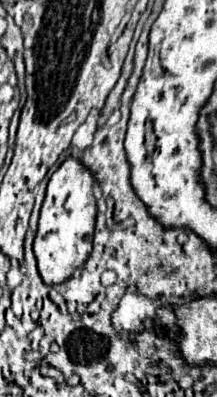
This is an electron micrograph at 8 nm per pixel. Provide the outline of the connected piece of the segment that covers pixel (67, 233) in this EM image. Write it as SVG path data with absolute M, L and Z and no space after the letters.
M74 157L64 159L48 181L34 239L34 257L44 285L60 285L68 281L76 271L80 271L80 267L84 267L84 259L88 259L92 251L97 215L96 198L92 195L94 184L92 171Z

